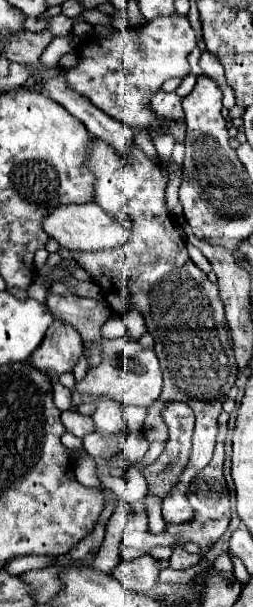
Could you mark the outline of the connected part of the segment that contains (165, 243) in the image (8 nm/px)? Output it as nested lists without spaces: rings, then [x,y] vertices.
[[[91,137],[87,169],[95,177],[93,201],[119,219],[119,223],[133,223],[133,237],[113,251],[73,251],[73,259],[89,273],[89,277],[105,289],[105,283],[113,279],[115,287],[123,287],[129,299],[129,307],[135,307],[145,317],[147,331],[155,339],[155,353],[163,371],[163,395],[147,409],[147,419],[161,419],[159,411],[167,401],[185,401],[195,411],[193,447],[187,467],[181,473],[179,483],[163,499],[163,519],[167,525],[193,521],[193,509],[187,493],[197,473],[211,461],[217,437],[217,417],[221,405],[227,399],[227,389],[237,379],[237,363],[233,357],[233,341],[227,327],[197,327],[191,329],[187,321],[225,321],[223,303],[217,285],[191,261],[187,243],[179,229],[171,221],[165,207],[165,177],[137,145],[131,151],[129,163],[125,163],[113,147]]]

